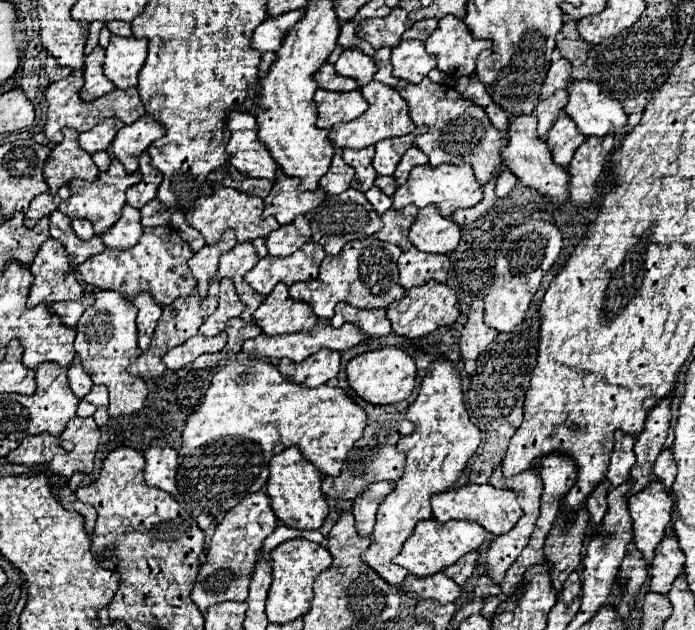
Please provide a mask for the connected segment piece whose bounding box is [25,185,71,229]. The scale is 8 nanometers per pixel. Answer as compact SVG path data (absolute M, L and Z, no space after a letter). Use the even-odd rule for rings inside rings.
M65 185L65 187L61 187L55 195L45 193L45 195L35 197L33 203L31 203L31 207L29 207L29 211L25 213L25 227L29 227L29 229L35 227L41 217L47 217L51 211L55 211L55 209L59 207L59 203L65 201L69 195L71 195L71 193L69 193L69 187Z

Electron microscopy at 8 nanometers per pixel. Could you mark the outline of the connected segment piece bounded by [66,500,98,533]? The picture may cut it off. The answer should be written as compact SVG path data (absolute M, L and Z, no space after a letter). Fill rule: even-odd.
M76 500L66 506L70 511L76 511L81 513L85 517L85 531L87 533L93 533L93 527L95 527L95 517L98 517L97 511L89 504L84 504L79 500Z

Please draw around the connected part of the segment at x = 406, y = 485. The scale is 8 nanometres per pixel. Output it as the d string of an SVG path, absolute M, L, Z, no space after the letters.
M435 359L431 363L419 397L407 409L405 417L417 427L413 435L401 439L397 445L399 451L405 453L405 471L403 477L395 483L395 489L381 503L371 545L363 553L363 563L373 567L373 571L393 587L399 587L407 575L405 569L393 565L393 557L401 553L403 543L413 533L417 521L433 517L429 503L431 495L449 491L455 485L467 461L475 455L481 443L481 431L471 423L463 403L459 371L447 359Z

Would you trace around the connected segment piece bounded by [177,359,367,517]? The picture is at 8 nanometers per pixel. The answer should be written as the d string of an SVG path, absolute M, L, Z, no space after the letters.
M239 359L221 367L205 391L203 403L189 415L183 429L183 441L179 449L177 465L177 487L181 491L181 501L199 513L223 515L233 509L245 495L261 491L269 475L263 475L273 455L283 449L297 445L301 455L309 459L325 475L337 477L347 453L353 449L355 441L361 439L367 425L367 413L355 405L339 387L301 387L289 383L281 377L279 369L261 359Z

